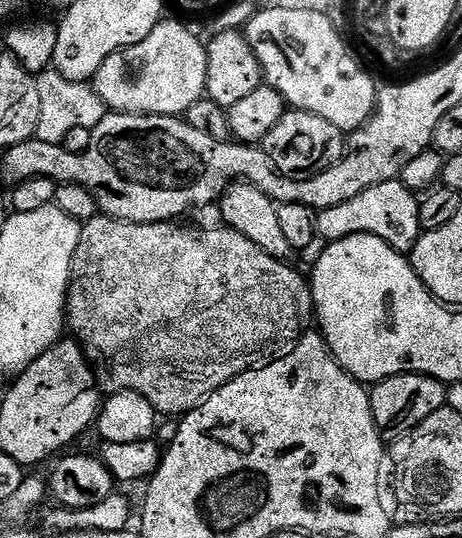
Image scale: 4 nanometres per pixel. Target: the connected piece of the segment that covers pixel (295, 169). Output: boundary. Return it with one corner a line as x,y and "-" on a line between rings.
286,111
283,119
275,123
271,135
265,137
263,148
268,153
274,170
281,176
304,179
327,171
327,167
340,161
341,156
347,152
347,137
339,127
327,123
327,119
318,113

